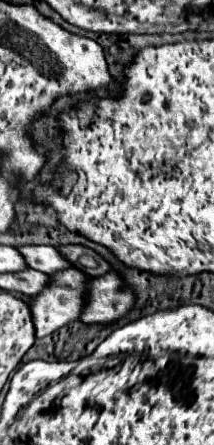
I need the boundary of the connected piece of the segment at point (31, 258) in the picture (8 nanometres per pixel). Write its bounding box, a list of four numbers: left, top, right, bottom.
[17,246,71,274]

